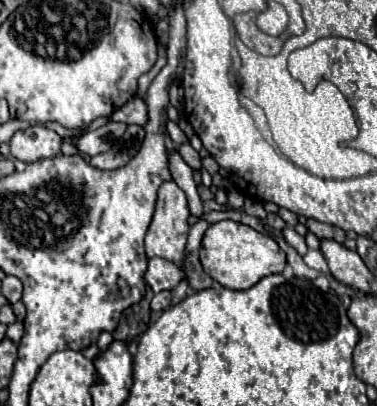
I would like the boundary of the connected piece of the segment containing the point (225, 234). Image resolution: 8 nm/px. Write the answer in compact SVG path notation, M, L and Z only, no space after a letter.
M224 220L224 222L216 222L208 226L198 252L200 252L200 262L204 270L218 284L232 288L232 290L252 288L264 276L280 274L286 266L286 254L280 250L280 246L270 236L264 236L252 230L250 226L238 224L232 220Z

